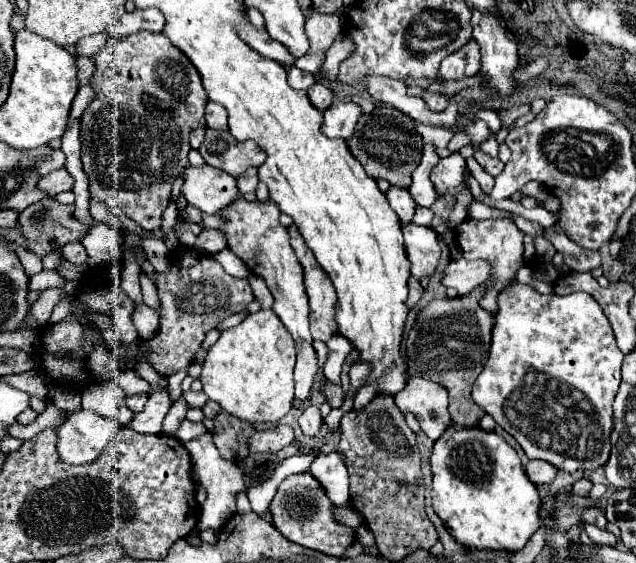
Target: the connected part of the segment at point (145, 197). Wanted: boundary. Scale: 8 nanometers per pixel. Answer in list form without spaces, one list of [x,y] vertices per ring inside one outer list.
[[[136,32],[124,38],[108,38],[104,48],[94,54],[90,58],[96,66],[94,74],[92,74],[92,86],[94,86],[94,100],[88,104],[88,108],[84,110],[82,118],[80,118],[80,140],[82,140],[82,168],[88,174],[90,180],[90,198],[94,202],[104,204],[106,208],[116,208],[120,212],[124,212],[128,218],[132,218],[140,228],[144,230],[158,230],[160,228],[160,220],[162,220],[162,212],[170,202],[170,190],[172,190],[172,180],[178,178],[178,174],[188,166],[188,152],[190,152],[190,144],[188,144],[188,134],[190,130],[202,128],[204,126],[204,106],[208,102],[208,96],[202,88],[202,80],[198,70],[192,66],[192,62],[176,48],[172,46],[172,42],[160,32],[160,34],[150,34],[150,32]]]

